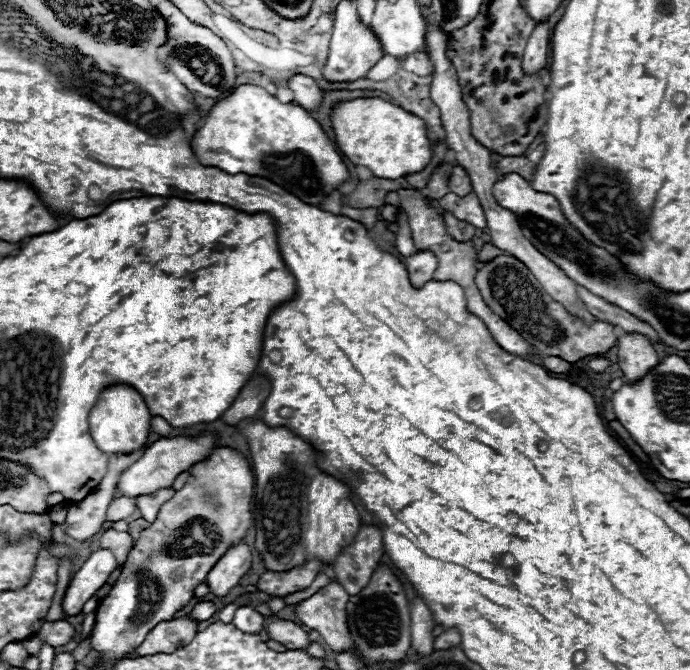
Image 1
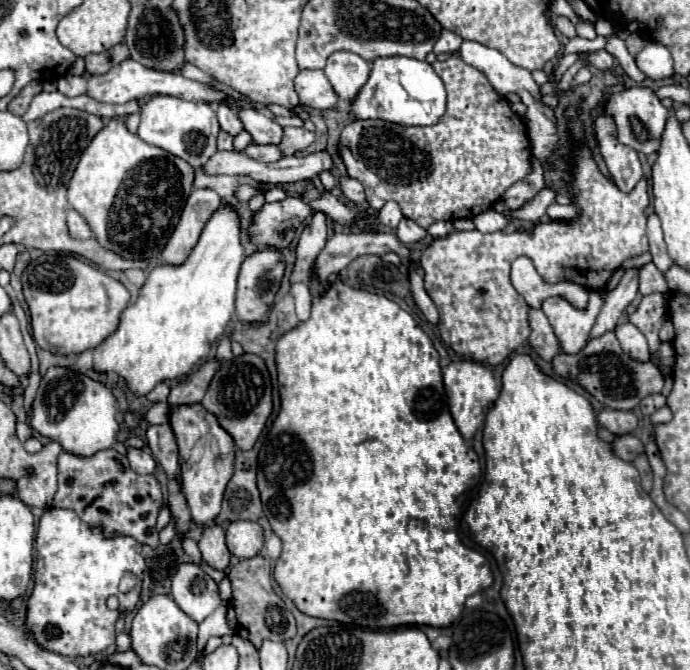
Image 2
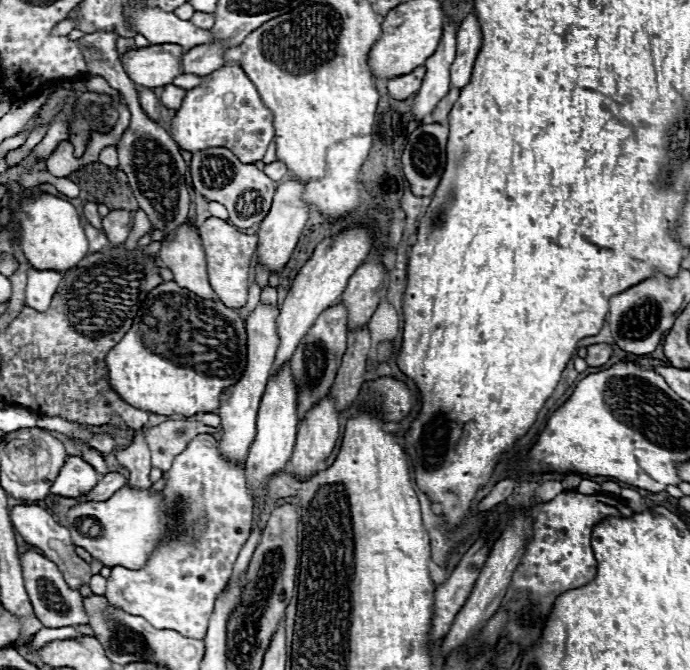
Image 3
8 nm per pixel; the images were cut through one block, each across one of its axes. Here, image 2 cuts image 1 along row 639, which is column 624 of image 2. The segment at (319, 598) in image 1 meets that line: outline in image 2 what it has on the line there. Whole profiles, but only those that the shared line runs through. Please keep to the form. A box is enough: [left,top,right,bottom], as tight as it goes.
[614,322,650,360]

